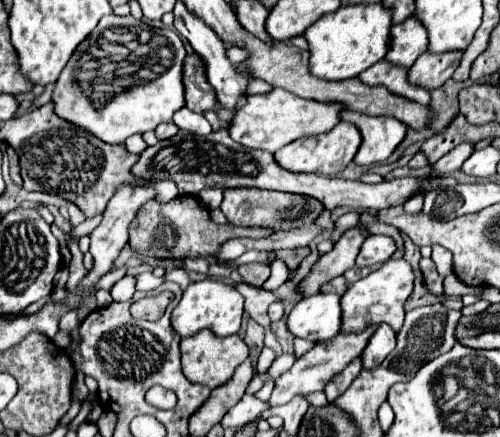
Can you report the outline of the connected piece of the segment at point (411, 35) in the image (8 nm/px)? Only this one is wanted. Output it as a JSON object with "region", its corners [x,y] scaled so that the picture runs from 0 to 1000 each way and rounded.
{"region":[[[814,41],[802,55],[790,55],[782,64],[782,105],[770,133],[778,133],[782,146],[802,146],[822,156],[826,142],[854,119],[854,78],[850,78],[850,59],[842,59],[842,50],[834,50],[834,41]]]}

